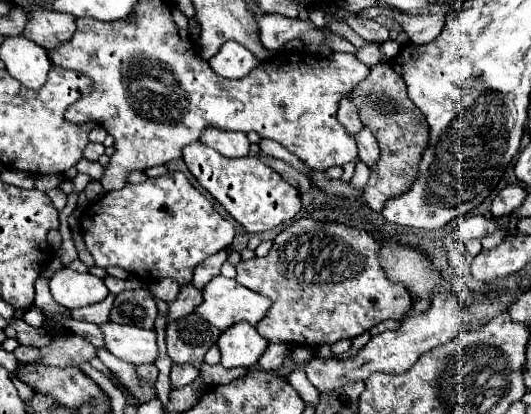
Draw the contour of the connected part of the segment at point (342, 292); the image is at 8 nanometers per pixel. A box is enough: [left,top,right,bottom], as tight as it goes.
[235,217,411,347]

